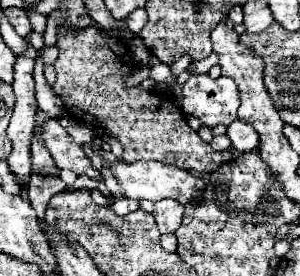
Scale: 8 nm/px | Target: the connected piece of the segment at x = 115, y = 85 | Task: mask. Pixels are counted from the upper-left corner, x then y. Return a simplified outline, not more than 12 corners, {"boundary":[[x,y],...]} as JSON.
{"boundary":[[95,25],[57,29],[53,91],[123,161],[211,173],[231,161]]}

